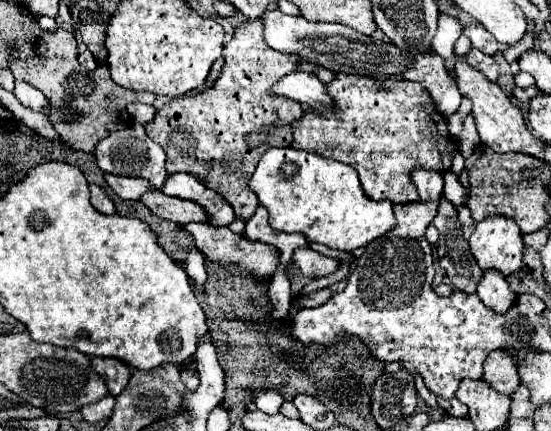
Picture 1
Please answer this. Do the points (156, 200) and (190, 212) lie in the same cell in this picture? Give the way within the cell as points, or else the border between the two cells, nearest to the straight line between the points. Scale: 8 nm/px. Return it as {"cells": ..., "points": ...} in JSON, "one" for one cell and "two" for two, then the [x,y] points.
{"cells":"one","points":[[174,209],[188,214]]}

